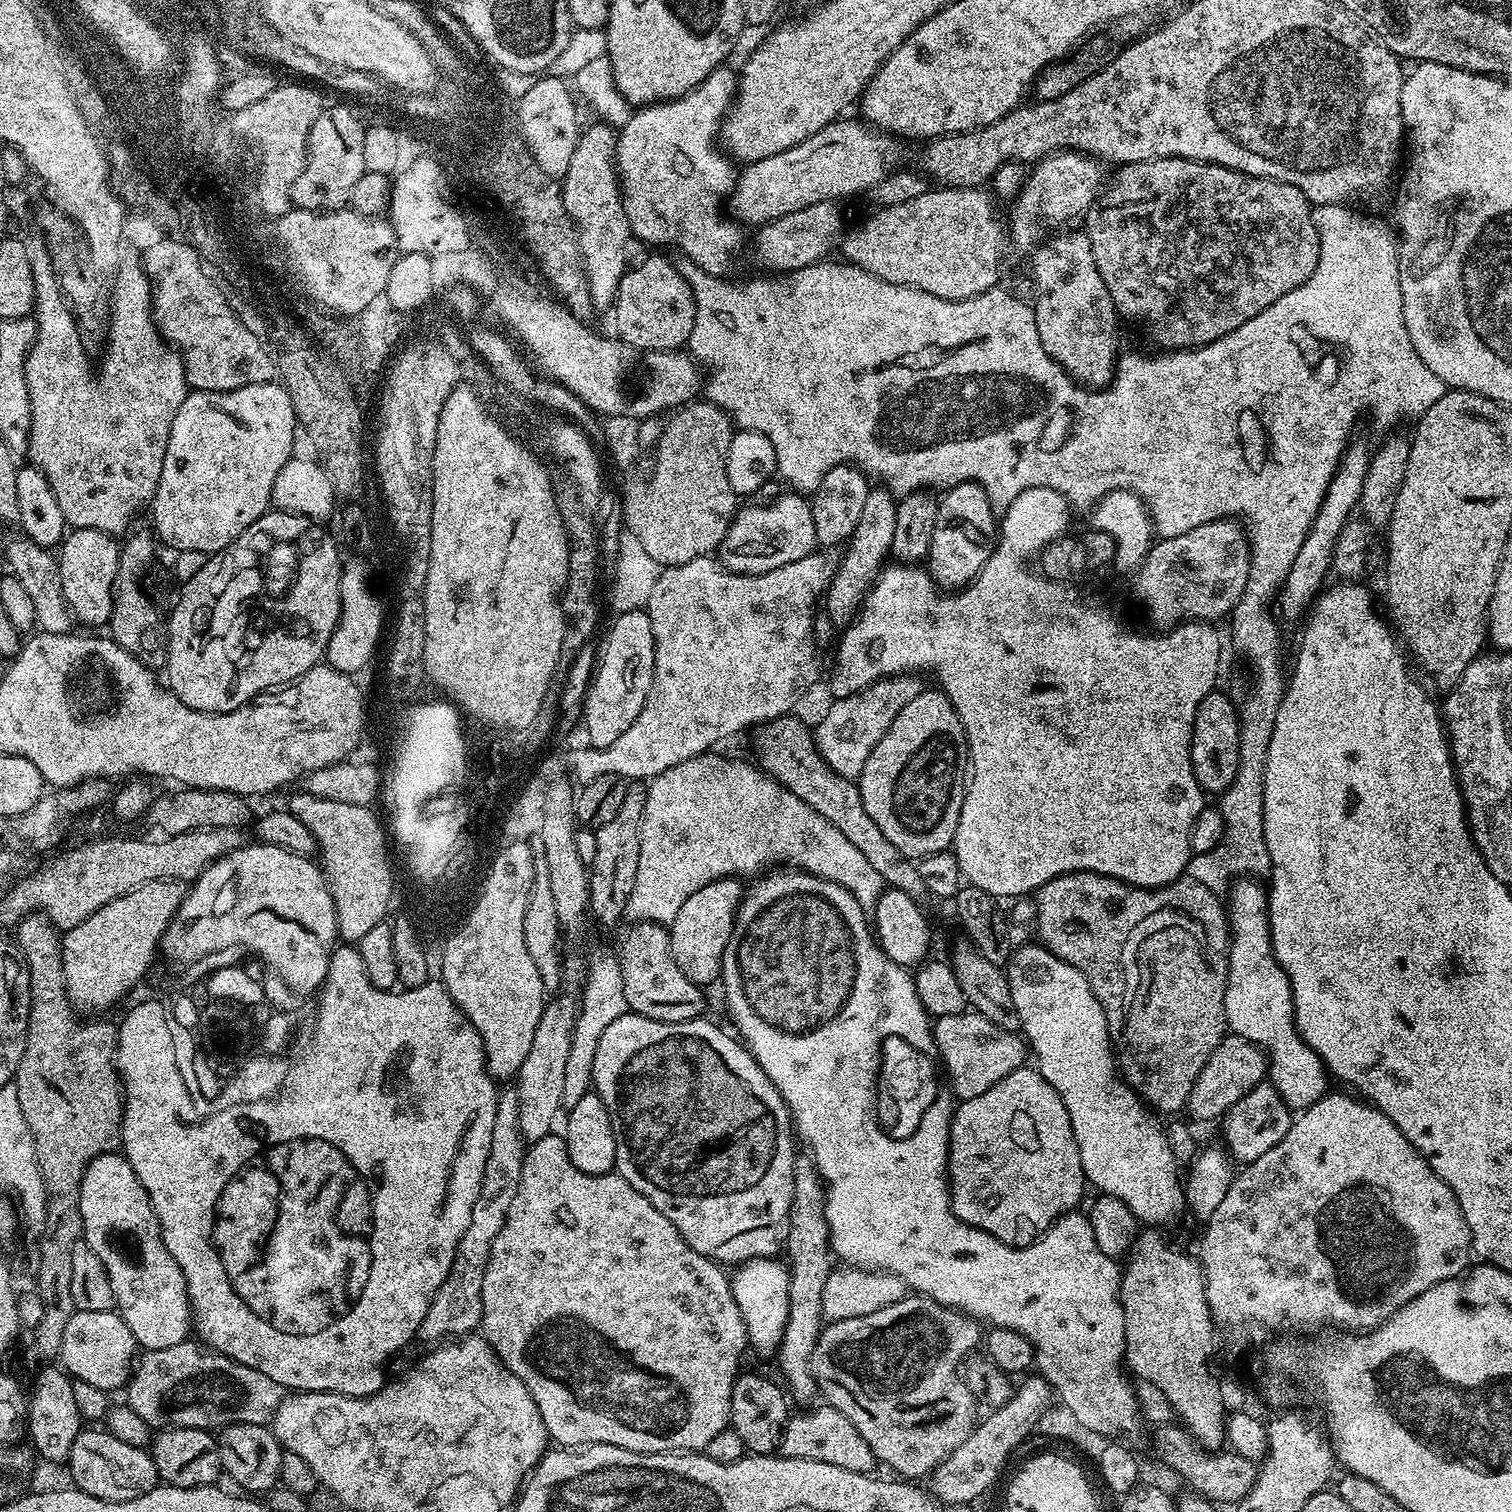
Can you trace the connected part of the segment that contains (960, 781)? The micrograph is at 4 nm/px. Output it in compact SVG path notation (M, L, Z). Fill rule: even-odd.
M925 690L920 692L918 698L906 702L906 706L902 706L902 710L898 710L898 718L894 718L894 722L890 722L890 730L886 730L886 734L882 734L878 746L874 746L874 750L870 752L870 758L866 760L866 766L862 768L858 777L860 793L862 794L862 806L866 806L866 814L870 814L870 818L874 818L874 822L878 822L878 830L882 830L882 834L886 834L886 838L890 838L890 842L894 842L894 846L898 846L900 853L909 858L946 852L955 845L958 818L962 814L962 802L964 801L966 773L970 768L968 737L964 734L960 715L956 713L954 706L948 701L948 696L943 690L935 691Z

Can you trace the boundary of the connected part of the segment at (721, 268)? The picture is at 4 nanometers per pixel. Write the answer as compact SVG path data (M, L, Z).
M721 66L677 100L665 100L633 111L636 113L629 118L628 125L619 129L614 157L629 233L648 244L673 244L688 255L690 263L697 264L695 267L699 271L721 278L727 277L732 268L732 252L740 248L742 231L735 219L720 213L720 195L731 193L738 175L733 161L718 147L720 121L735 97L737 79L733 69L731 72L728 66Z

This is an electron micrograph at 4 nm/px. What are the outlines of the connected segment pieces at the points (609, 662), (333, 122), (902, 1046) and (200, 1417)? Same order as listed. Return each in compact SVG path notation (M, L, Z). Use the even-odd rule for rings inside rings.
M632 610L617 615L608 632L606 644L599 653L597 665L584 699L582 728L588 736L587 743L593 748L610 746L633 725L638 714L642 714L642 706L648 697L648 691L654 678L654 630L647 611Z
M336 104L333 108L321 107L318 118L314 118L314 126L310 126L308 135L308 156L304 159L304 169L292 187L293 205L301 212L335 212L343 209L352 199L354 185L362 178L364 163L362 162L362 138L365 125L356 119L351 107L343 108Z
M891 1036L881 1044L881 1060L878 1069L877 1091L886 1104L892 1103L894 1114L880 1114L878 1123L888 1136L895 1140L908 1138L921 1124L921 1116L940 1094L936 1072L927 1053L910 1046L905 1039Z
M192 1338L184 1340L178 1346L158 1350L154 1353L154 1359L152 1360L144 1360L141 1364L139 1361L138 1372L140 1368L144 1377L137 1382L131 1399L133 1401L140 1400L140 1404L138 1403L139 1411L143 1413L144 1421L153 1430L163 1428L219 1430L227 1424L267 1425L286 1395L285 1388L278 1382L274 1382L274 1378L266 1378L266 1374L262 1374L262 1370L242 1366L242 1362L234 1362L220 1352L213 1352L211 1348ZM163 1384L164 1408L156 1409L156 1399L160 1396L159 1388Z

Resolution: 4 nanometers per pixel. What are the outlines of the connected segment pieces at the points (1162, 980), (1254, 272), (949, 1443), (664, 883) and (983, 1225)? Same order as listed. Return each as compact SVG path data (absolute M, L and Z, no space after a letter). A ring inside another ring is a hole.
M1063 872L1061 876L1055 876L1054 879L1046 881L1042 887L1035 893L1036 899L1036 932L1039 943L1045 948L1049 948L1058 958L1062 958L1066 962L1070 962L1070 966L1074 966L1078 970L1082 970L1082 974L1090 982L1090 986L1094 990L1094 994L1098 998L1098 1002L1102 1002L1102 1010L1106 1014L1106 1022L1108 1023L1108 1037L1112 1039L1112 1050L1118 1061L1119 1071L1122 1073L1127 1085L1144 1101L1149 1109L1160 1112L1176 1112L1185 1107L1188 1103L1188 1095L1194 1086L1194 1082L1198 1078L1198 1074L1202 1074L1202 1066L1206 1066L1206 1062L1210 1058L1210 1054L1214 1054L1214 1050L1218 1046L1218 1042L1226 1035L1226 1021L1224 1018L1224 1003L1226 1002L1226 990L1228 989L1228 945L1230 943L1230 929L1228 926L1228 914L1225 905L1222 903L1221 897L1217 893L1212 892L1206 886L1202 886L1202 882L1197 880L1189 880L1187 878L1176 878L1173 884L1168 884L1165 888L1144 888L1148 886L1137 886L1136 884L1127 884L1125 880L1115 880L1109 876L1103 876L1097 872Z
M1167 156L1166 158L1147 160L1137 164L1121 164L1115 169L1115 172L1116 177L1113 180L1111 177L1110 183L1103 189L1102 199L1095 206L1089 208L1086 213L1086 221L1088 220L1086 231L1090 238L1090 246L1094 250L1094 262L1098 262L1098 274L1102 274L1102 282L1106 282L1106 290L1110 290L1110 298L1114 302L1117 313L1123 319L1125 316L1128 320L1144 321L1148 326L1149 338L1160 347L1157 349L1187 350L1201 348L1204 344L1213 344L1218 338L1238 330L1238 326L1242 326L1242 322L1250 322L1250 318L1254 318L1254 314L1262 314L1262 310L1266 310L1266 306L1274 306L1274 302L1278 302L1278 298L1282 298L1282 294L1290 294L1290 290L1302 286L1302 282L1306 282L1314 274L1314 270L1318 266L1320 261L1320 231L1314 226L1313 205L1309 204L1307 196L1304 195L1302 190L1298 190L1298 186L1287 184L1281 180L1270 180L1266 176L1250 176L1246 172L1236 172L1234 169L1224 168L1220 164L1203 164L1201 160L1187 160L1181 156Z
M906 1294L898 1302L874 1310L874 1314L825 1323L812 1355L819 1395L854 1422L854 1430L866 1438L881 1465L889 1464L897 1477L919 1481L919 1476L935 1472L951 1452L958 1450L978 1423L978 1401L966 1386L962 1365L981 1343L980 1328L965 1312L919 1294Z
M716 754L695 756L678 766L670 766L670 770L666 770L662 774L651 777L650 783L647 785L648 797L646 798L646 810L642 818L642 830L640 831L638 872L634 878L634 887L630 898L624 907L624 918L627 921L639 923L642 920L649 920L652 924L671 926L682 906L682 902L686 902L686 898L690 898L690 894L694 894L694 890L702 890L702 886L706 886L710 882L732 878L740 874L736 872L757 871L756 873L759 873L761 871L760 864L768 864L764 866L795 866L797 869L821 876L824 880L833 880L835 884L841 884L846 890L850 890L850 894L854 894L854 898L858 898L864 912L875 913L878 898L886 887L884 879L878 874L878 870L874 870L874 866L870 866L870 862L866 862L866 857L847 840L846 834L842 834L842 830L838 830L838 826L834 826L826 818L822 818L822 814L818 814L818 810L806 806L806 802L802 802L789 788L785 788L783 784L773 780L767 772L761 770L755 763L752 763L752 765L747 764L744 760L723 760L720 756L712 755Z
M1025 1066L1006 1074L1002 1082L994 1082L990 1090L978 1094L978 1098L961 1100L955 1105L952 1114L952 1125L950 1126L950 1142L948 1143L948 1190L952 1194L952 1209L954 1214L963 1224L974 1226L978 1230L986 1230L994 1238L998 1238L1003 1244L1009 1244L1011 1248L1024 1248L1027 1244L1032 1244L1045 1230L1050 1227L1059 1216L1073 1211L1076 1204L1084 1196L1086 1181L1082 1170L1082 1158L1078 1150L1078 1142L1074 1138L1074 1130L1070 1126L1070 1114L1066 1114L1066 1106L1062 1106L1062 1098L1042 1078L1042 1074L1035 1067Z

